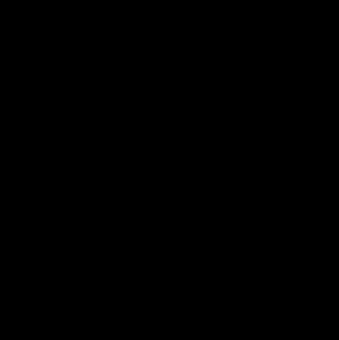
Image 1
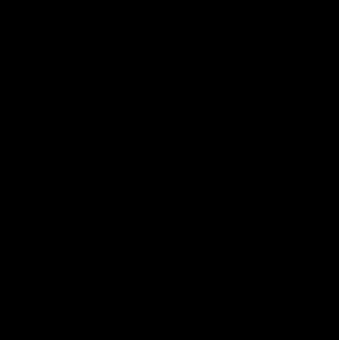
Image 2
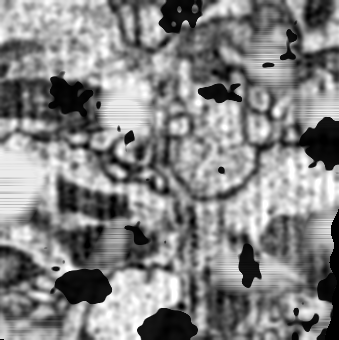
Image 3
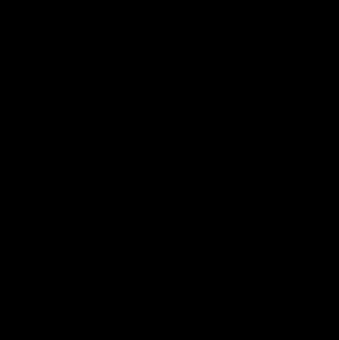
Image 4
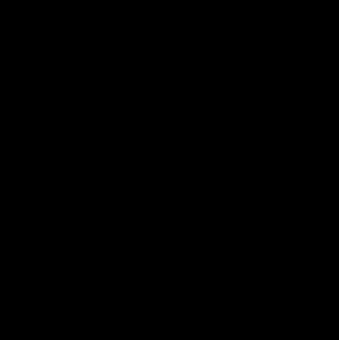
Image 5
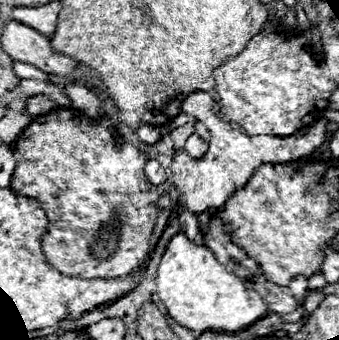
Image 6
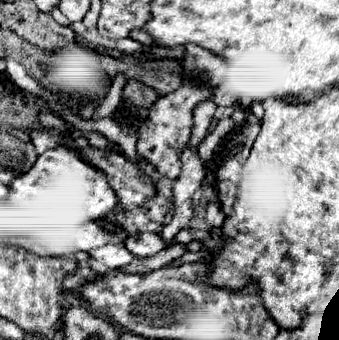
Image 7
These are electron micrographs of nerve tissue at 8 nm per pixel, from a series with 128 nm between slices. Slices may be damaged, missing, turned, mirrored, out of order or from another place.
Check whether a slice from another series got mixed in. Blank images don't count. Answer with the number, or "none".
7

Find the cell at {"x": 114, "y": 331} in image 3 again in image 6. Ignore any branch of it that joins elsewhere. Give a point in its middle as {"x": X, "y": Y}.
{"x": 191, "y": 286}

